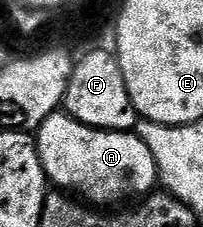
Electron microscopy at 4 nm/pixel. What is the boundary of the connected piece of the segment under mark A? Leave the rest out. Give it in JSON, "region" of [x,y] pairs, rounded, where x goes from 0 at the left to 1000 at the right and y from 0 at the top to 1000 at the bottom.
{"region":[[[276,489],[192,555],[182,634],[236,802],[276,837],[345,841],[468,912],[567,912],[640,890],[640,868],[700,877],[783,797],[754,665],[645,577],[537,586],[522,568],[463,568],[365,533],[325,493]]]}

